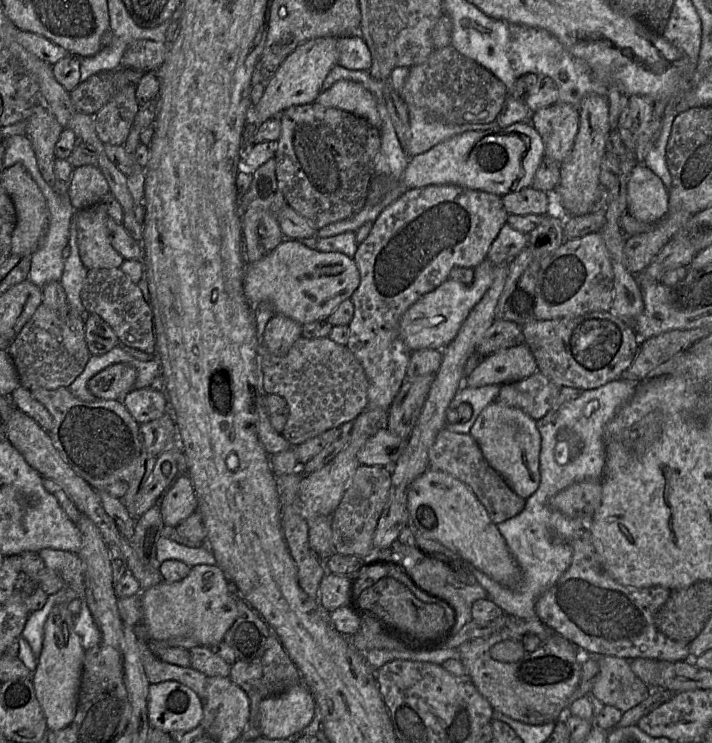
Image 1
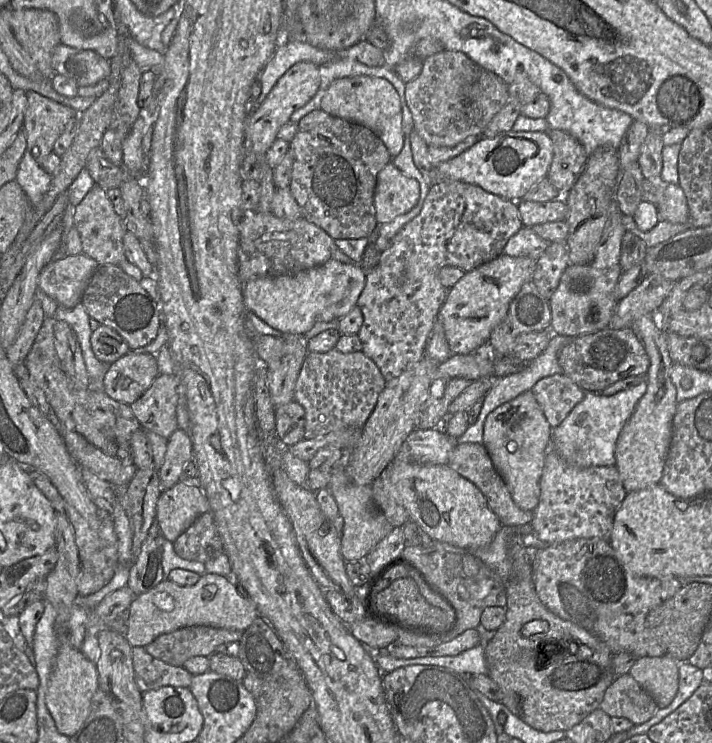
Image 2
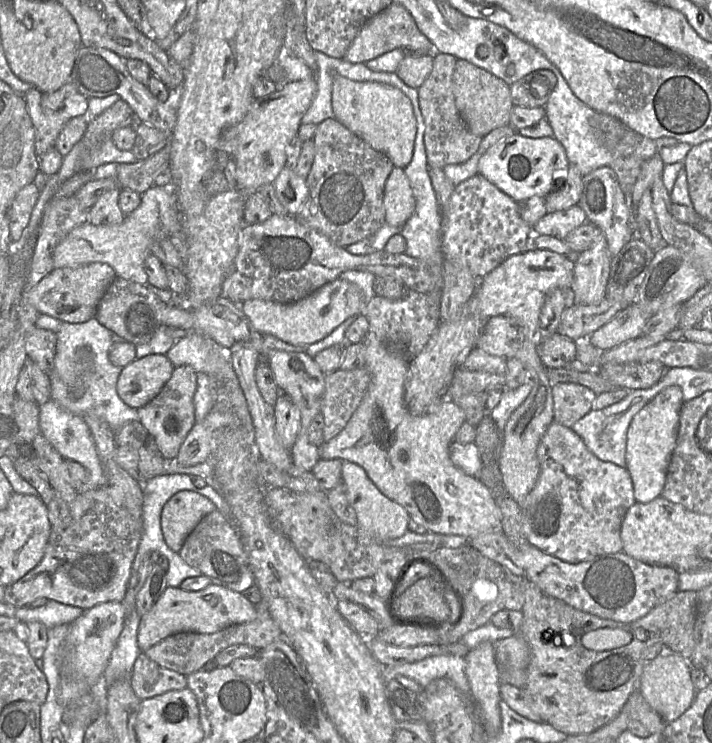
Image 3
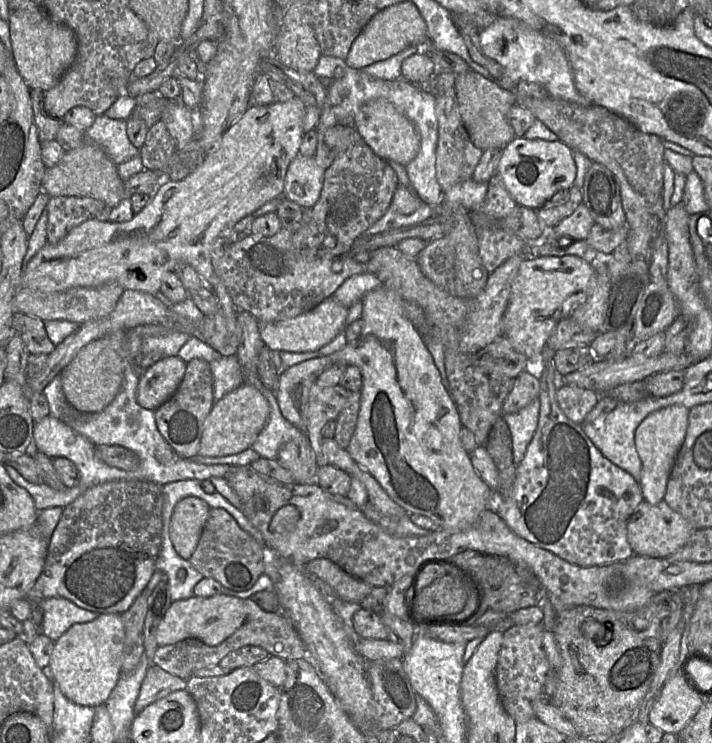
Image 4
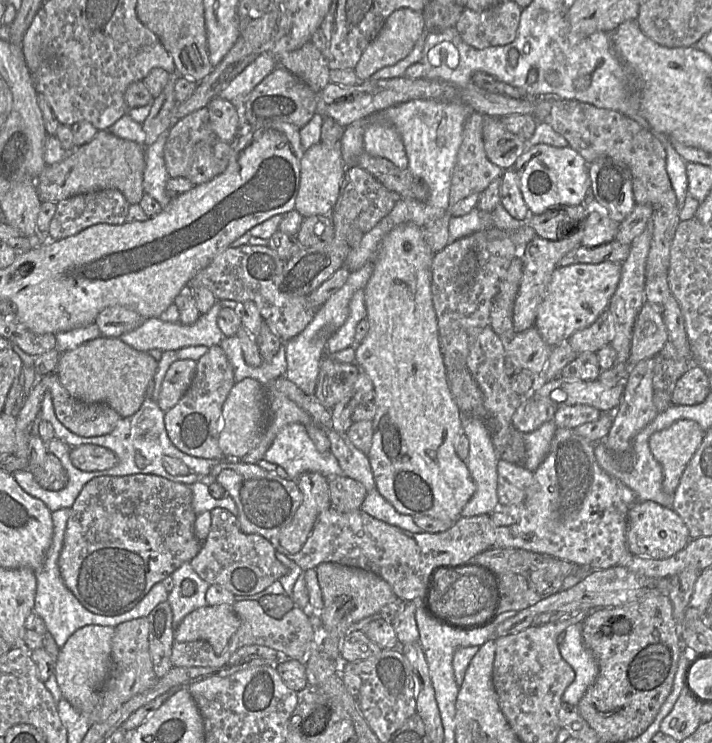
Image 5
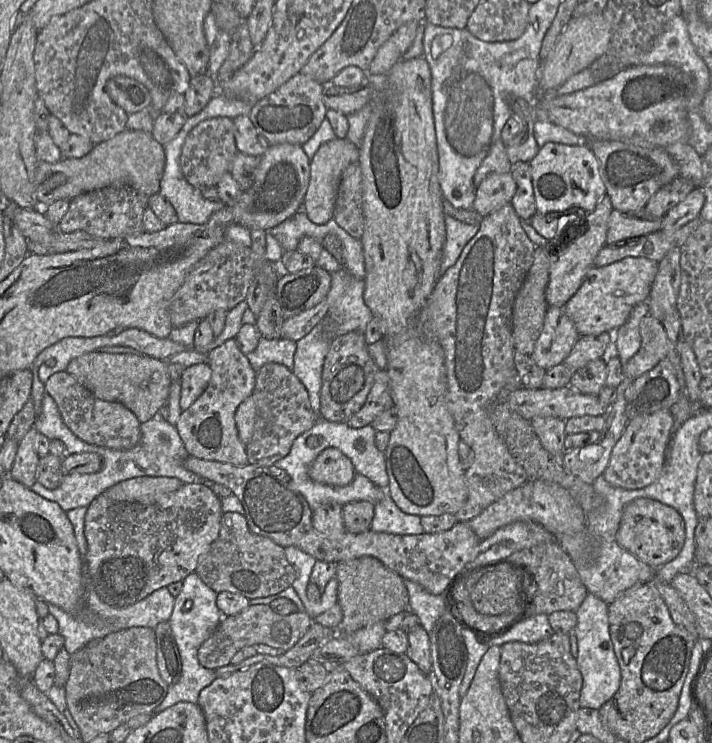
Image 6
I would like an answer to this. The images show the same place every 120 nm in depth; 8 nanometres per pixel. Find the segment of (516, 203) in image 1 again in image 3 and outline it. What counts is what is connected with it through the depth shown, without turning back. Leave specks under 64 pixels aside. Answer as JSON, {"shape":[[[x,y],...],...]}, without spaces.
{"shape":[[[580,205],[566,210],[546,213],[535,225],[532,232],[564,240],[574,229],[588,222],[587,215]]]}

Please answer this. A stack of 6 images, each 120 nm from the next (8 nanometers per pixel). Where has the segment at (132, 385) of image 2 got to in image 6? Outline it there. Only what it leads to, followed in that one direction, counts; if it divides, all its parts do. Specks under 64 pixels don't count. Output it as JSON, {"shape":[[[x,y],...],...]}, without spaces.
{"shape":[[[207,363],[186,367],[181,376],[180,408],[190,407],[205,391],[211,379],[211,369]]]}

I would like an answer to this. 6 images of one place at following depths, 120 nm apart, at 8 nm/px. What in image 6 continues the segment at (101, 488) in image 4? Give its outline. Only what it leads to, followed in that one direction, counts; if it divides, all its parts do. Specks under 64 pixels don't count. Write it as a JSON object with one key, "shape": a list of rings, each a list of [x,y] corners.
{"shape":[[[186,483],[152,504],[113,501],[104,494],[99,495],[87,507],[84,520],[87,542],[87,554],[83,561],[85,591],[95,593],[101,602],[110,607],[124,608],[162,587],[182,582],[195,572],[198,562],[218,538],[222,515],[221,499],[202,484]]]}

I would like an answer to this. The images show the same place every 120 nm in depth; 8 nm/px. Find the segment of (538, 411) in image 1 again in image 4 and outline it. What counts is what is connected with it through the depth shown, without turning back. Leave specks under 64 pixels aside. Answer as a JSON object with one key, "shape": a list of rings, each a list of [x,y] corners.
{"shape":[[[561,385],[557,387],[556,397],[565,416],[577,424],[582,424],[598,403],[600,395],[577,386]]]}

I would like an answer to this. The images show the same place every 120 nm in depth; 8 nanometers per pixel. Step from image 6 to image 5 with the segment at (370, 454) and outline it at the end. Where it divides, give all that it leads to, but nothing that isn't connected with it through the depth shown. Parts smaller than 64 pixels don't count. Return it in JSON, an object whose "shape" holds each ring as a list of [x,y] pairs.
{"shape":[[[299,423],[284,426],[263,460],[283,467],[288,478],[296,481],[305,472],[316,472],[327,479],[344,475],[331,452],[319,452],[306,427]]]}

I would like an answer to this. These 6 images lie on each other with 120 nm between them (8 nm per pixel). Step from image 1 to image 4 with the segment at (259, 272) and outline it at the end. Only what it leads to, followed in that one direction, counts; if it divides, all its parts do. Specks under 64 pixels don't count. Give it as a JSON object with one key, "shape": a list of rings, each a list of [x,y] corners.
{"shape":[[[331,296],[297,317],[277,322],[258,321],[258,327],[263,343],[272,351],[313,352],[329,344],[339,334],[348,312],[348,308]]]}

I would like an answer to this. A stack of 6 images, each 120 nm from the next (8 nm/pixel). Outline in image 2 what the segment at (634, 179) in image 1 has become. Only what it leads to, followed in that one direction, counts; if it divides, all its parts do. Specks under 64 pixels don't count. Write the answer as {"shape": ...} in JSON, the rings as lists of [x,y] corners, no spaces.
{"shape":[[[665,183],[661,185],[661,197],[656,203],[658,218],[673,223],[686,223],[689,218],[687,198],[681,187]]]}

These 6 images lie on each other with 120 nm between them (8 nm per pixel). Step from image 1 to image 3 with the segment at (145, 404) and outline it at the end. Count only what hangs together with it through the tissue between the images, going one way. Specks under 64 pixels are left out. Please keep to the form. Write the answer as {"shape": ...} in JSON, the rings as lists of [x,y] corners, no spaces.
{"shape":[[[191,366],[175,367],[171,378],[160,393],[145,406],[138,409],[138,421],[155,441],[158,451],[165,459],[173,459],[195,424],[194,395],[197,389],[197,372]]]}

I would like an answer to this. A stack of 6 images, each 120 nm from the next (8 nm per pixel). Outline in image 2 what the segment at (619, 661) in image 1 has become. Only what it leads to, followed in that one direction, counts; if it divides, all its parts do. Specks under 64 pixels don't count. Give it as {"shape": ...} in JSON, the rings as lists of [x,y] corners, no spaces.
{"shape":[[[626,673],[616,677],[606,689],[600,708],[611,718],[627,718],[640,725],[654,716],[658,706],[630,673]]]}

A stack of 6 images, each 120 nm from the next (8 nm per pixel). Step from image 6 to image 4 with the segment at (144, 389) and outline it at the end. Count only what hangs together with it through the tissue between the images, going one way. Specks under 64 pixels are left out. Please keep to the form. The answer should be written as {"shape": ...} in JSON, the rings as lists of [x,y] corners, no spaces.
{"shape":[[[106,339],[92,341],[82,347],[60,373],[66,401],[82,413],[105,409],[119,393],[123,384],[123,362]]]}

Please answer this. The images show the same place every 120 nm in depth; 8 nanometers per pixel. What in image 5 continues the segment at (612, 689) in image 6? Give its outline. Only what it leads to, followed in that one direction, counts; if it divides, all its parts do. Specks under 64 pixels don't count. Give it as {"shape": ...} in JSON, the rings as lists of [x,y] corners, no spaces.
{"shape":[[[582,623],[569,626],[558,636],[558,644],[562,658],[575,672],[575,679],[566,688],[562,699],[571,706],[577,706],[598,677],[598,662],[583,640]]]}

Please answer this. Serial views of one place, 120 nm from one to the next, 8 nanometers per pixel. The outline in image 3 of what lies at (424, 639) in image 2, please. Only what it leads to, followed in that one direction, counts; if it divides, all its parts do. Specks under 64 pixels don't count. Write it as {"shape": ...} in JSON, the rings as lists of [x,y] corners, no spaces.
{"shape":[[[469,545],[459,547],[459,548],[438,548],[432,552],[428,553],[427,555],[420,555],[420,556],[424,556],[424,557],[429,558],[431,561],[433,561],[442,570],[443,574],[448,579],[448,581],[451,583],[454,590],[456,590],[457,595],[459,596],[459,598],[463,604],[463,615],[461,617],[459,624],[457,624],[456,626],[454,626],[450,629],[440,629],[439,630],[439,641],[441,643],[454,643],[454,642],[460,641],[469,632],[489,623],[491,618],[493,617],[493,615],[496,614],[497,612],[501,611],[501,610],[522,610],[524,603],[525,603],[524,580],[527,578],[523,575],[517,575],[517,574],[513,573],[512,571],[510,571],[505,566],[503,566],[503,565],[499,564],[498,562],[496,562],[492,559],[489,559],[488,557],[482,555],[475,548],[473,548]]]}

